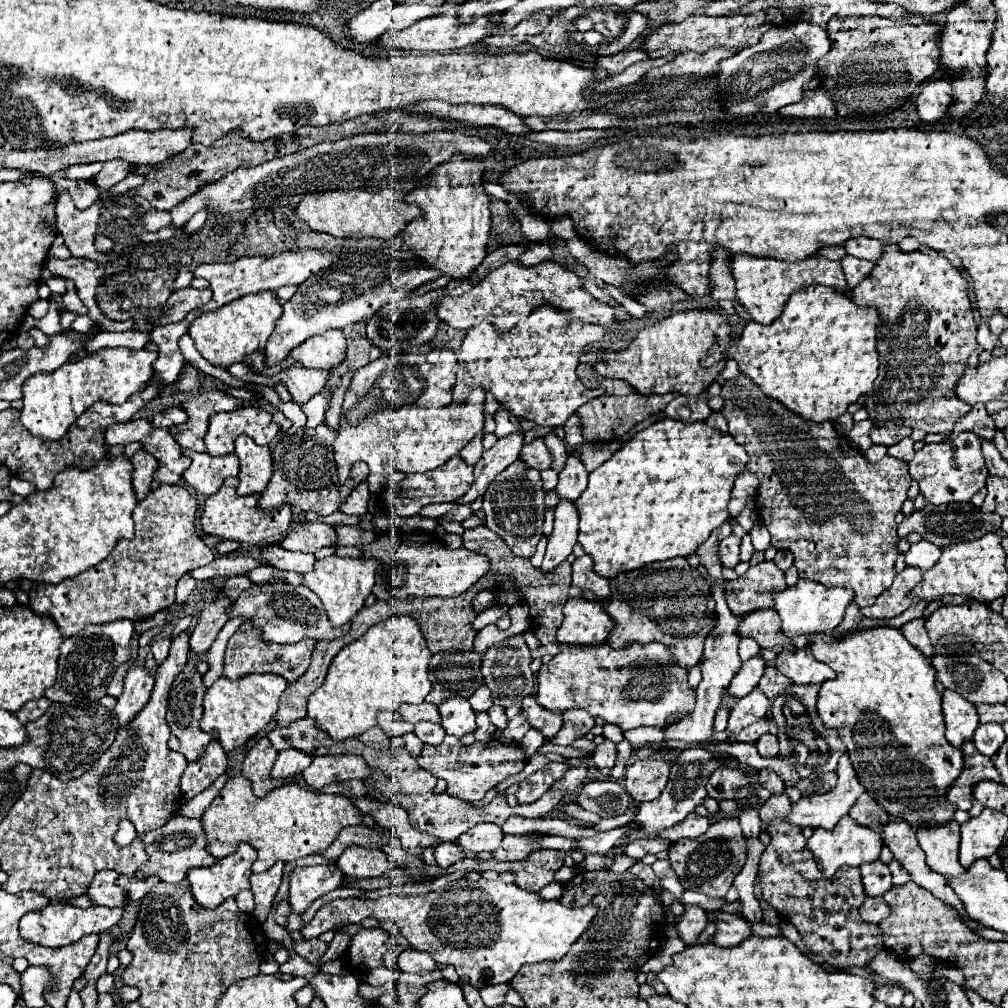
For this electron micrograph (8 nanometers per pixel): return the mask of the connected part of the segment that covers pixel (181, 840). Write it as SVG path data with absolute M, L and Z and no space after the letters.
M175 814L169 824L147 832L145 836L141 836L143 844L145 844L145 854L147 854L147 862L139 868L141 876L157 876L163 882L183 882L187 870L197 868L197 866L209 866L215 862L215 858L205 850L207 838L203 832L203 826L197 818L185 818L181 814Z

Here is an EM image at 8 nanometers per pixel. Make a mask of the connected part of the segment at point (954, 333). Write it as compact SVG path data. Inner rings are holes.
M885 244L881 258L875 262L871 276L853 288L851 298L859 306L875 306L881 314L879 326L879 376L875 380L875 394L865 400L869 420L877 426L911 426L929 434L949 434L957 418L965 416L971 406L955 394L957 380L965 366L977 366L977 356L983 348L977 344L977 322L969 300L969 284L959 268L945 256L927 254L921 250L903 252L897 244Z

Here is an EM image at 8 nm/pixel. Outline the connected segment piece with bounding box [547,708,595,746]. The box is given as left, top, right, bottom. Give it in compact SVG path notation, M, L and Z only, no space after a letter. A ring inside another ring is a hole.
M573 708L573 710L565 710L563 712L563 726L561 732L557 732L557 736L553 740L547 740L551 744L561 744L561 746L569 746L575 738L585 736L591 726L593 726L593 718L587 714L587 710L583 708Z

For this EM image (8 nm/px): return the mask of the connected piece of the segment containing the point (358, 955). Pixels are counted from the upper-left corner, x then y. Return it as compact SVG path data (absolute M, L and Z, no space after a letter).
M361 928L349 946L347 958L351 966L357 968L379 968L383 966L383 956L387 952L389 936L383 928Z

